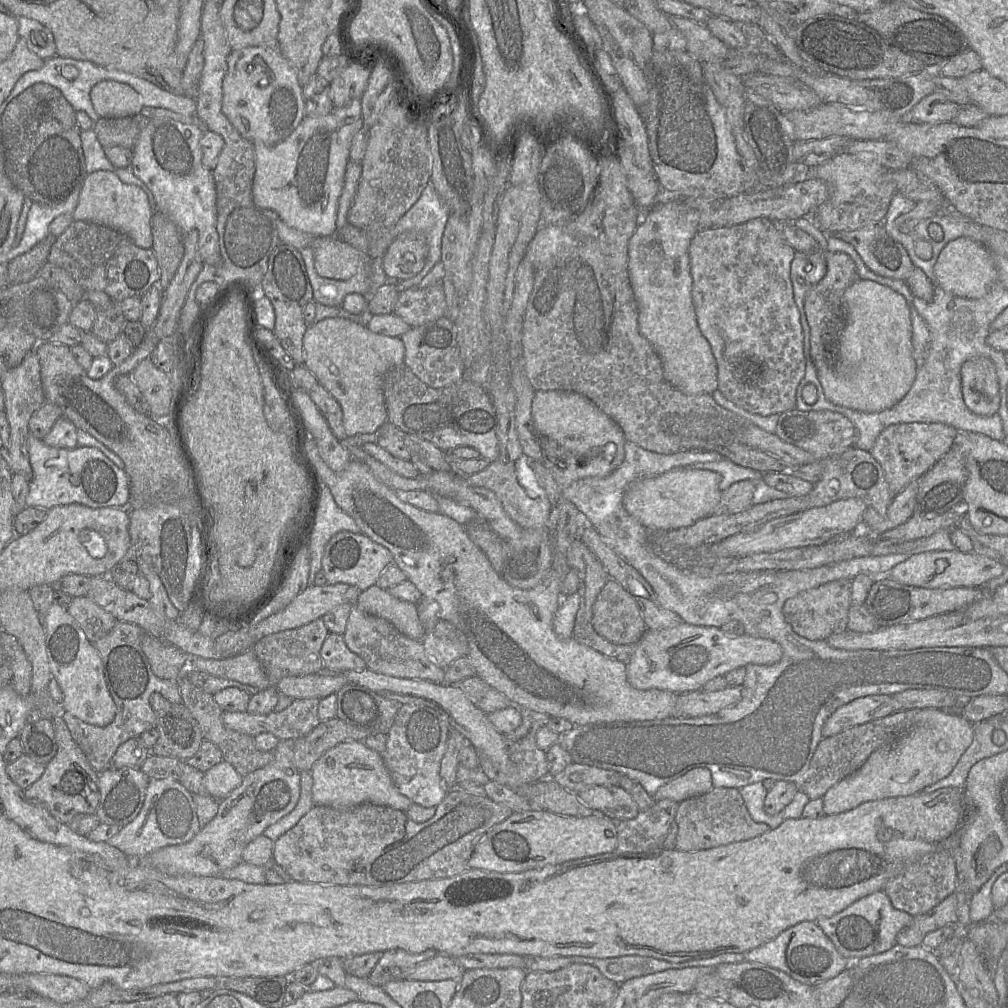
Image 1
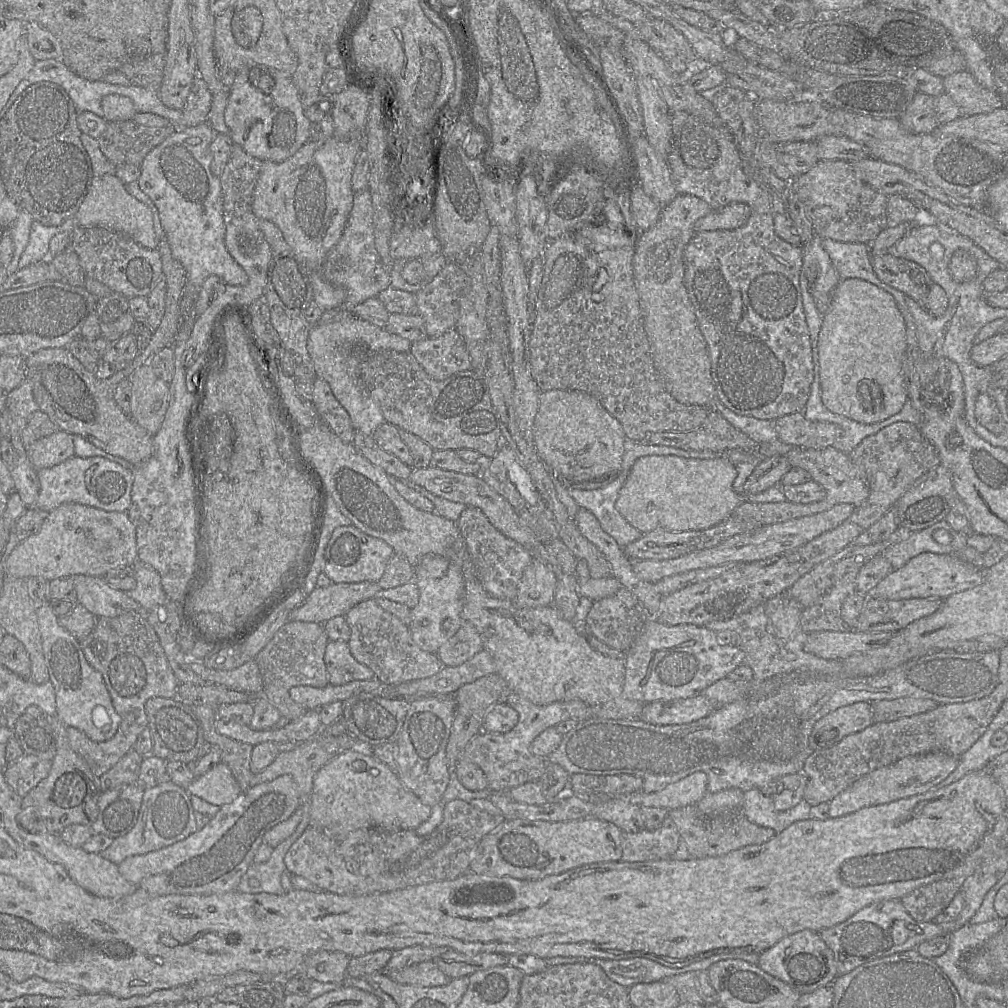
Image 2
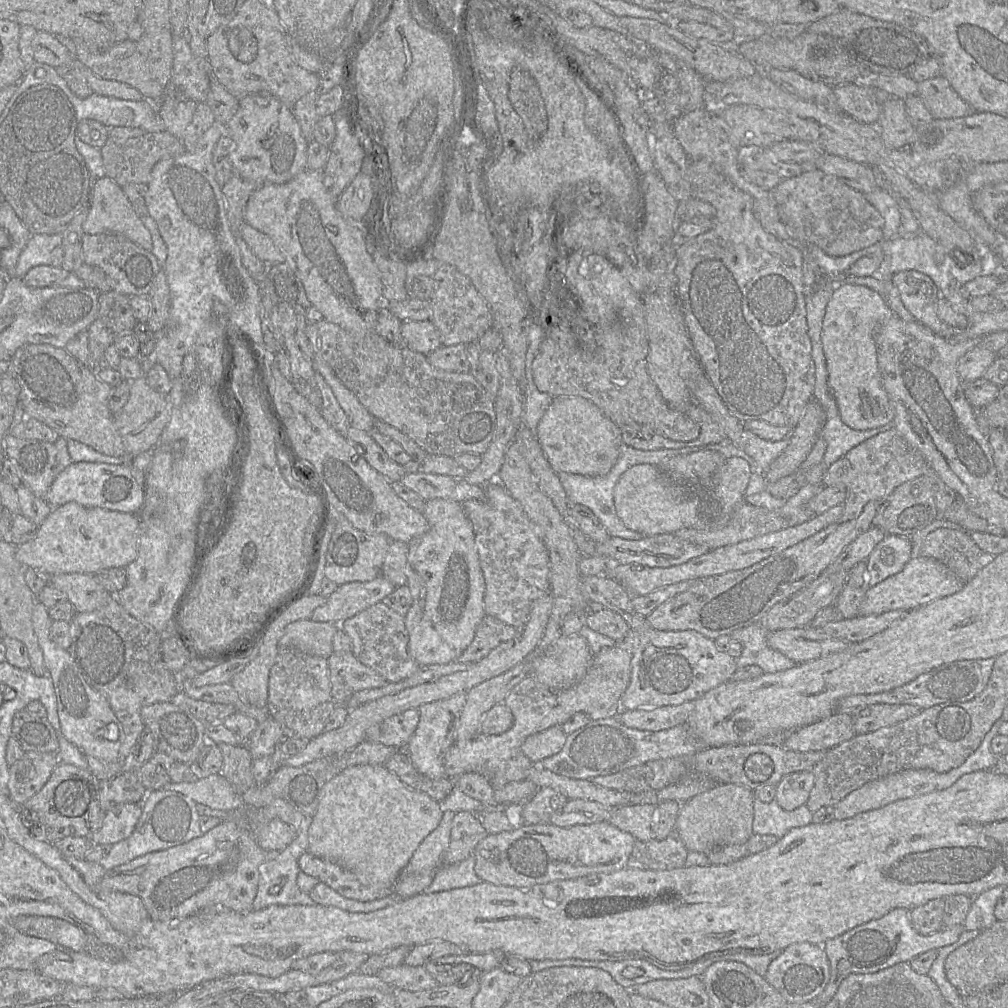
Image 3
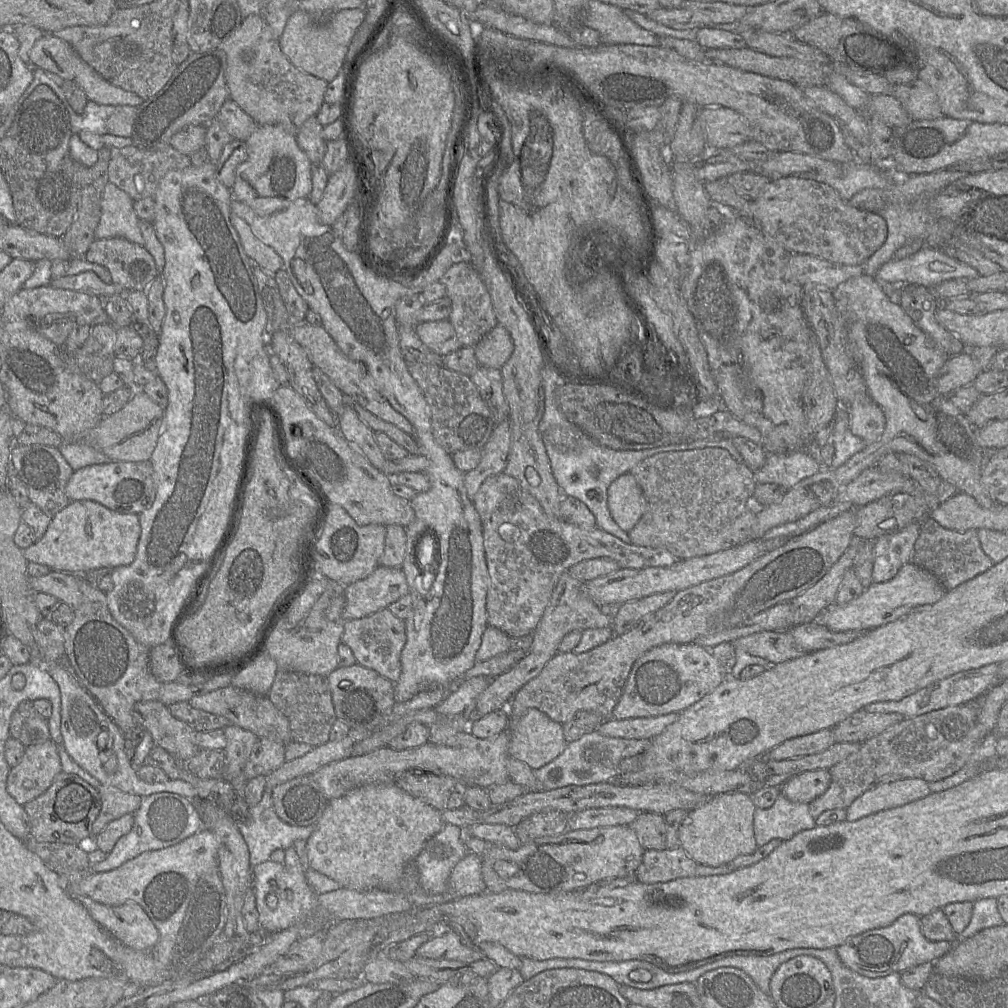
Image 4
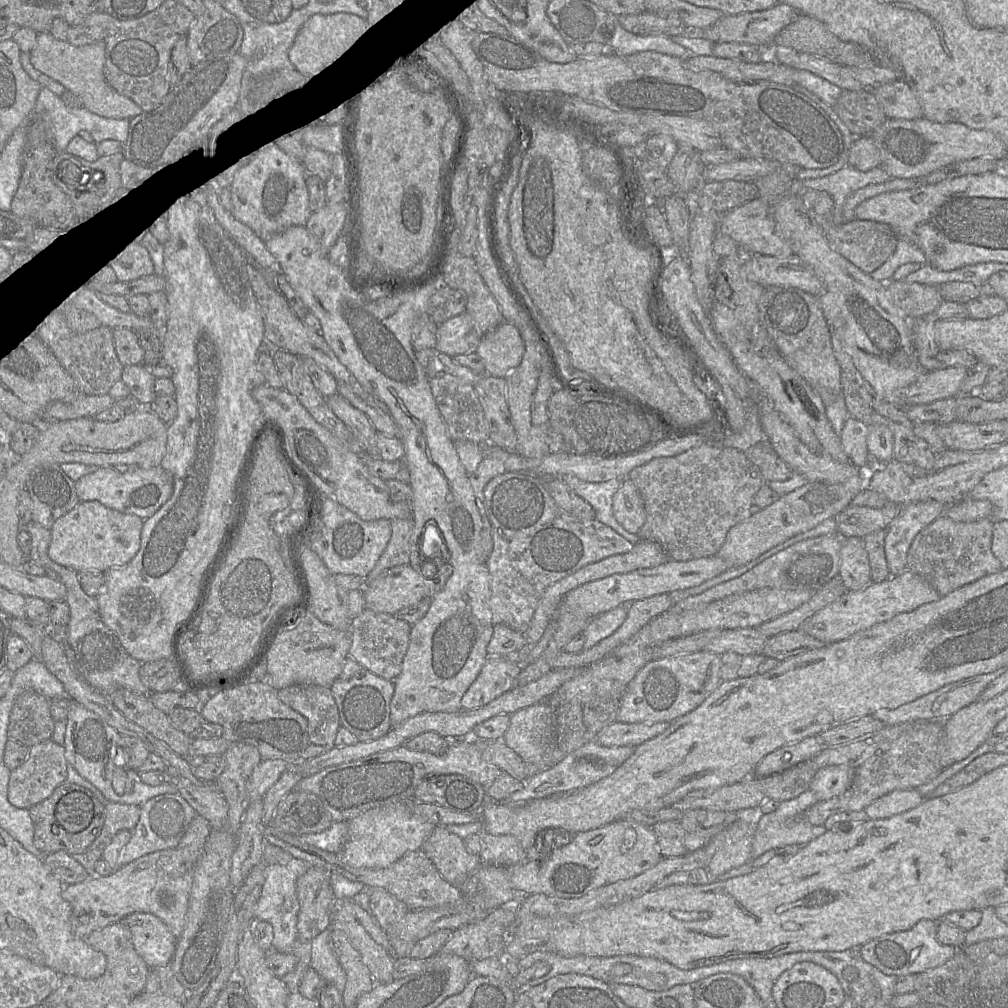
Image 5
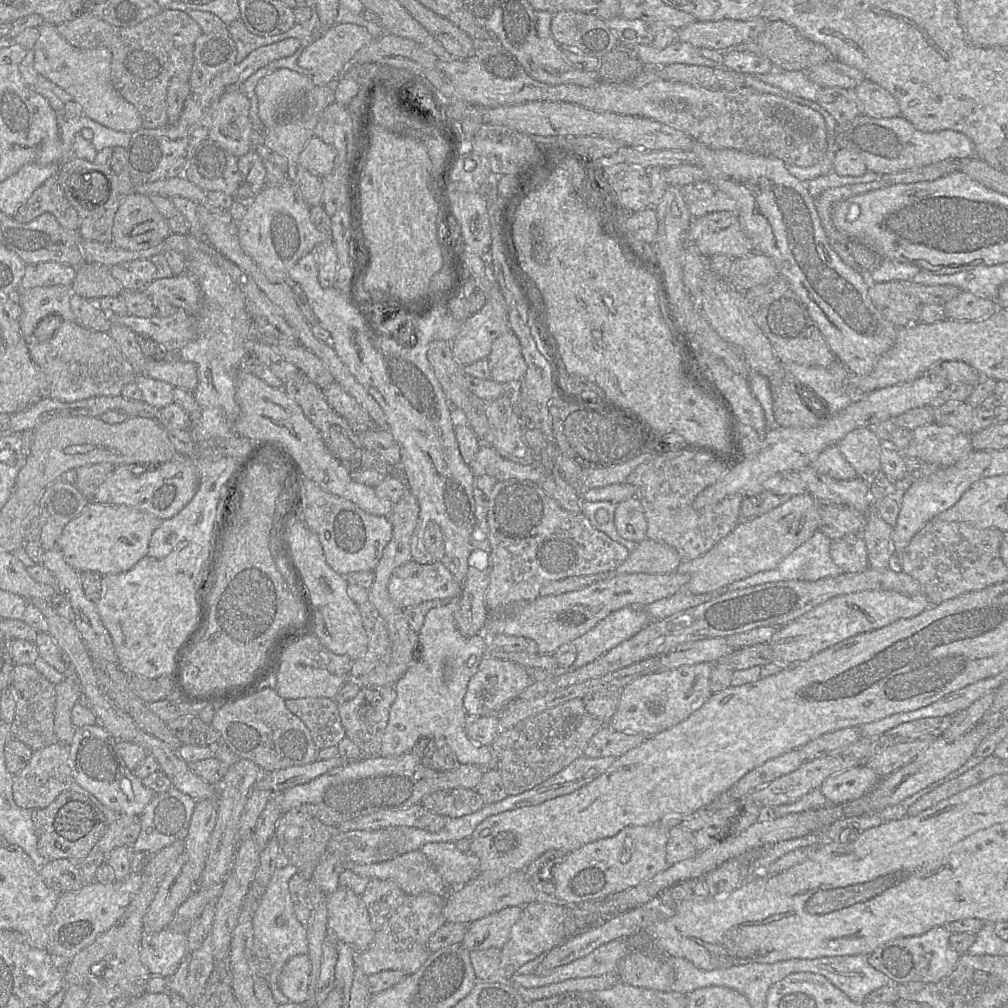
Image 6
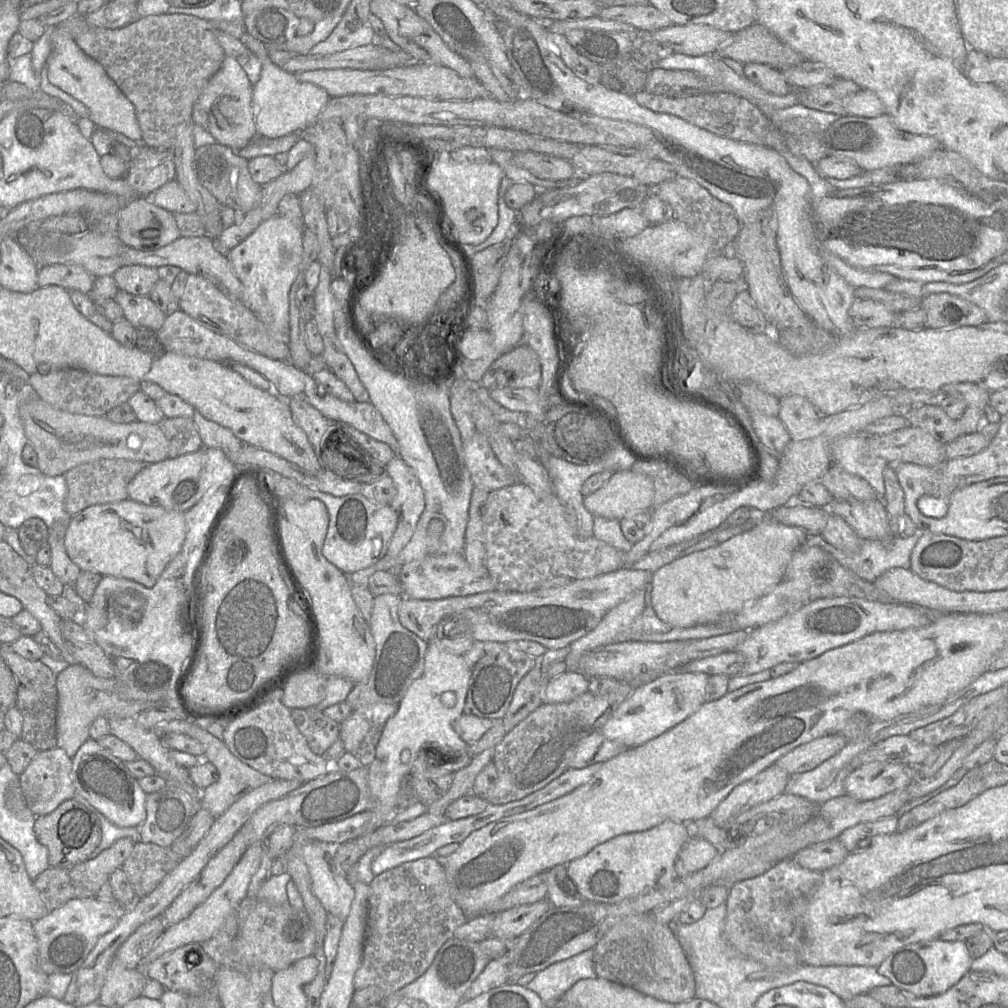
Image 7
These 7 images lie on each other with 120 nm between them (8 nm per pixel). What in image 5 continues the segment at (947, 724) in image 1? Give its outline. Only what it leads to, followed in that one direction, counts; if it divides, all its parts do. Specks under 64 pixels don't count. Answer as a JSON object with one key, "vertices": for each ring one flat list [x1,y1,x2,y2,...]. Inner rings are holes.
{"vertices":[[916,789,895,790,876,799,864,811,869,819,888,818,917,807,924,799]]}

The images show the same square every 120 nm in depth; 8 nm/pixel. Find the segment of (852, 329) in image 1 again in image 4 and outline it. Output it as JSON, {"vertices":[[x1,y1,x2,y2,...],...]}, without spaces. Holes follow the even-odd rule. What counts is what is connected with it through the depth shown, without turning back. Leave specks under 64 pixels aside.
{"vertices":[[873,400,867,403,853,401,846,409,852,433,864,439,866,444,881,437,885,430,886,417,881,407]]}

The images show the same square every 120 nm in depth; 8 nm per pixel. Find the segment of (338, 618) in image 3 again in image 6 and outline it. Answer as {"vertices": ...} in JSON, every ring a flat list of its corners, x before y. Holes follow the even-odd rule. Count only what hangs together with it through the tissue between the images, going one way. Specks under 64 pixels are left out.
{"vertices":[[410,561,394,570,388,584,391,599,402,609,430,600,450,600,458,597,461,591,461,583,441,563,426,565]]}

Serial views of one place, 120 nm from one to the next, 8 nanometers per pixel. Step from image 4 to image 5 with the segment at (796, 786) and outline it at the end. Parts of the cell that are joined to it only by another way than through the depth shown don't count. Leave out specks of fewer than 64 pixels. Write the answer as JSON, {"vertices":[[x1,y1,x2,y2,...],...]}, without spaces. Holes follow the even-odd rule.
{"vertices":[[843,765,821,768,815,773,809,790,819,801,831,799,848,789,854,774,854,768]]}

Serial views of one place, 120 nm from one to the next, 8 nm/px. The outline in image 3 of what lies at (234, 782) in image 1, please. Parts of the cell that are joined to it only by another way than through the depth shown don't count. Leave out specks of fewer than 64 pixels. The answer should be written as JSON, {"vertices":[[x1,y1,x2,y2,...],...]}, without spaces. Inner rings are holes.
{"vertices":[[222,773,212,774,189,783,170,782,162,787,189,797,195,803,220,811,237,811,243,803,232,784]]}

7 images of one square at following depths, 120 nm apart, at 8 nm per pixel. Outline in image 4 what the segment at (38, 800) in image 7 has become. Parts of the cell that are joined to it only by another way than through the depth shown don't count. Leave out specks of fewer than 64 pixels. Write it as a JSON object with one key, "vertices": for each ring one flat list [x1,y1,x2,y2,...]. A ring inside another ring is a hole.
{"vertices":[[51,739,27,747,20,763,10,768,7,792,23,806,44,793,61,771,58,746]]}

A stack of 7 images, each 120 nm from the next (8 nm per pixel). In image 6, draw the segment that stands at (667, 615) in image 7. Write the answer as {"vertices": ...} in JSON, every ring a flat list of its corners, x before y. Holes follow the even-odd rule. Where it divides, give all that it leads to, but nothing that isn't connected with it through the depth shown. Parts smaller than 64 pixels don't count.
{"vertices":[[807,492,792,496,787,502,749,522,739,523,708,552,694,560,682,561,676,571,687,573,690,579,679,592,704,594,756,573,775,569,818,530,819,505,820,502]]}

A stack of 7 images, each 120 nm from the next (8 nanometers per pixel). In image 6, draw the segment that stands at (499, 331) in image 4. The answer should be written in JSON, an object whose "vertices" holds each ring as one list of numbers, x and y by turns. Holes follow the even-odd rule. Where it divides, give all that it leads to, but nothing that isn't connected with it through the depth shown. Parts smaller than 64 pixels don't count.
{"vertices":[[512,330,499,336,486,358,490,379,506,385,517,385,524,377,527,365,518,338]]}

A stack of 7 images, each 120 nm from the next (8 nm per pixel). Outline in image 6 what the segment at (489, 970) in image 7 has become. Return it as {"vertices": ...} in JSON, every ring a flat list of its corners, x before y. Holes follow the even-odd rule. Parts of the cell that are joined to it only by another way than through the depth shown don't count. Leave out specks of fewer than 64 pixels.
{"vertices":[[537,900,522,907,521,916,512,926,510,936,501,949,501,969,505,977,512,978,522,965,542,953,548,953,566,940,564,920,568,906,570,904,552,904]]}

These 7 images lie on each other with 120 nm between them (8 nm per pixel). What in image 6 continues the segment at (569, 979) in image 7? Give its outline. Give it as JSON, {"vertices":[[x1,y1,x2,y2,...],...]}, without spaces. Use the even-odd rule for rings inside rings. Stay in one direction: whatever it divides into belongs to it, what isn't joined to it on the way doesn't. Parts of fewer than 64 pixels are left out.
{"vertices":[[620,938,601,945,588,955,553,969,546,975,514,974,512,981,526,987,535,988,568,979,600,976,616,971,620,960,630,951,628,938]]}

